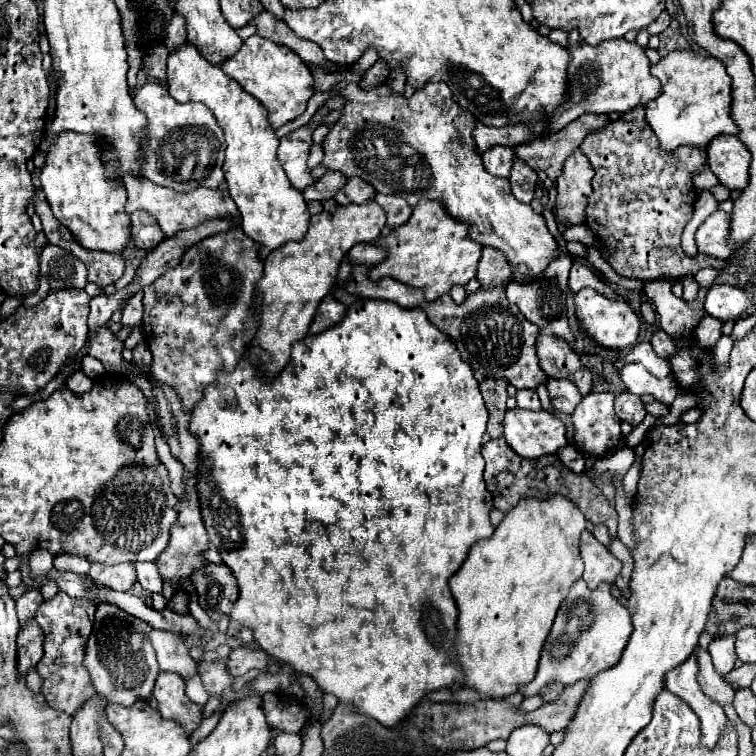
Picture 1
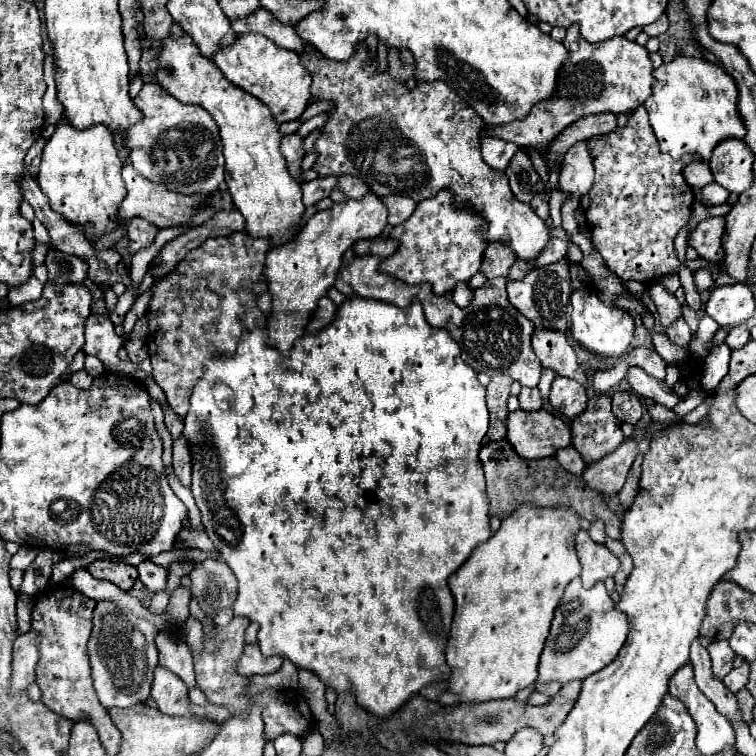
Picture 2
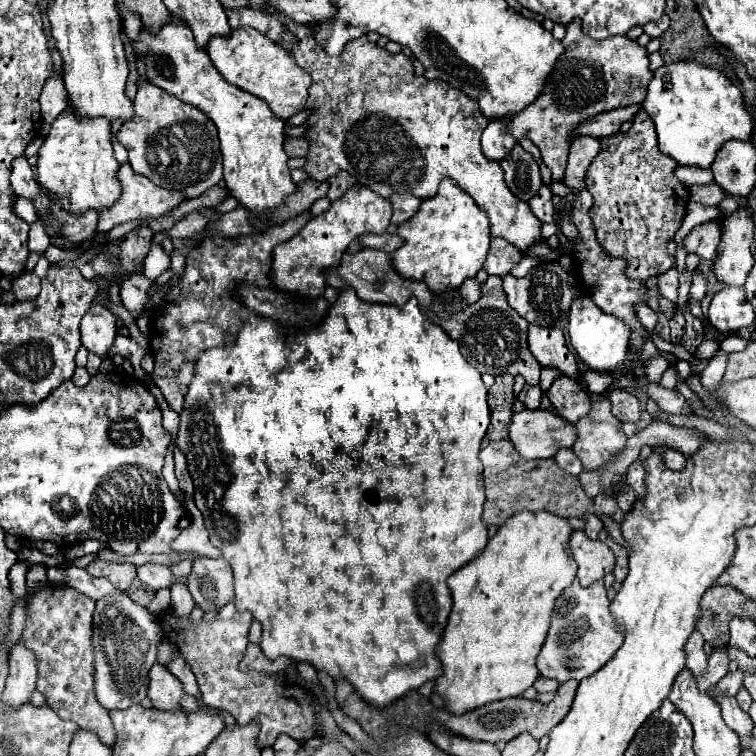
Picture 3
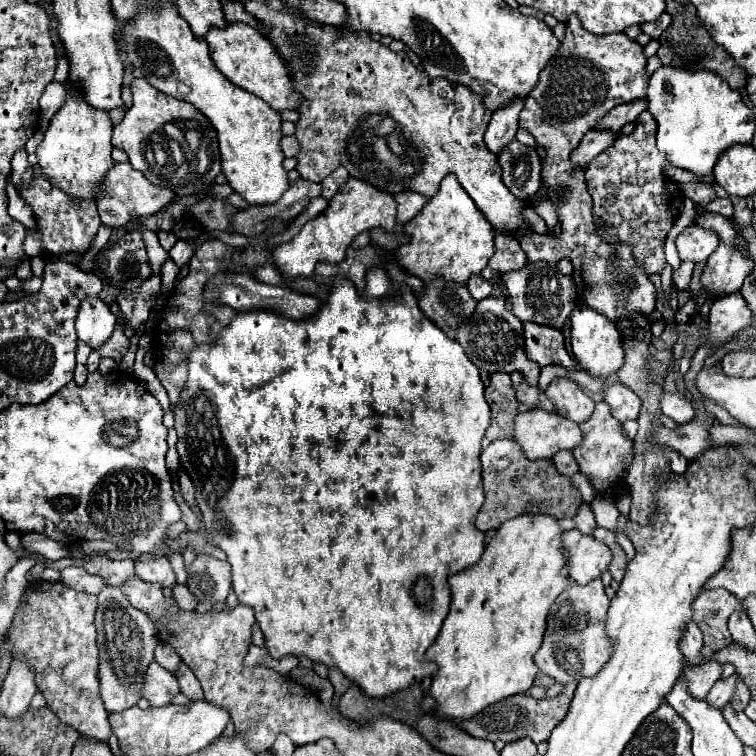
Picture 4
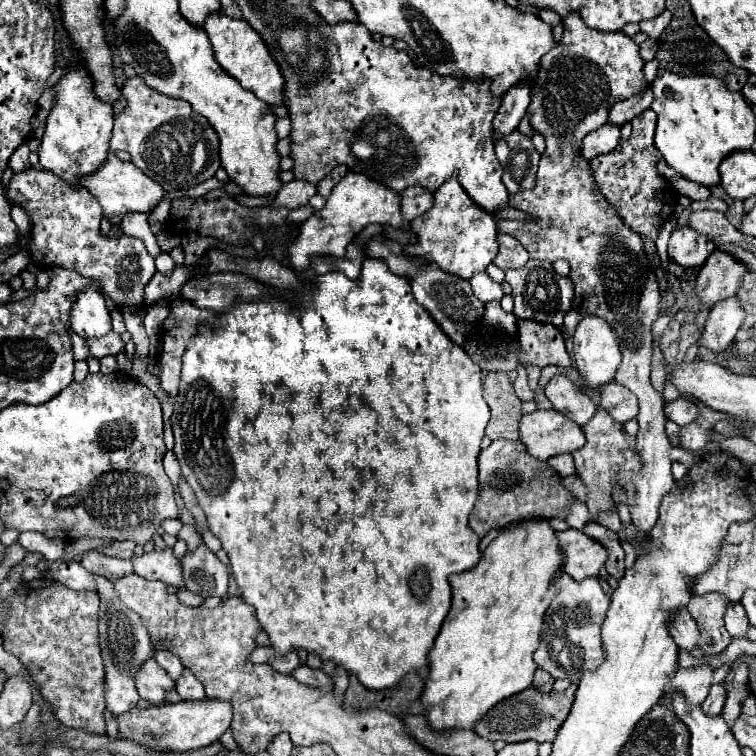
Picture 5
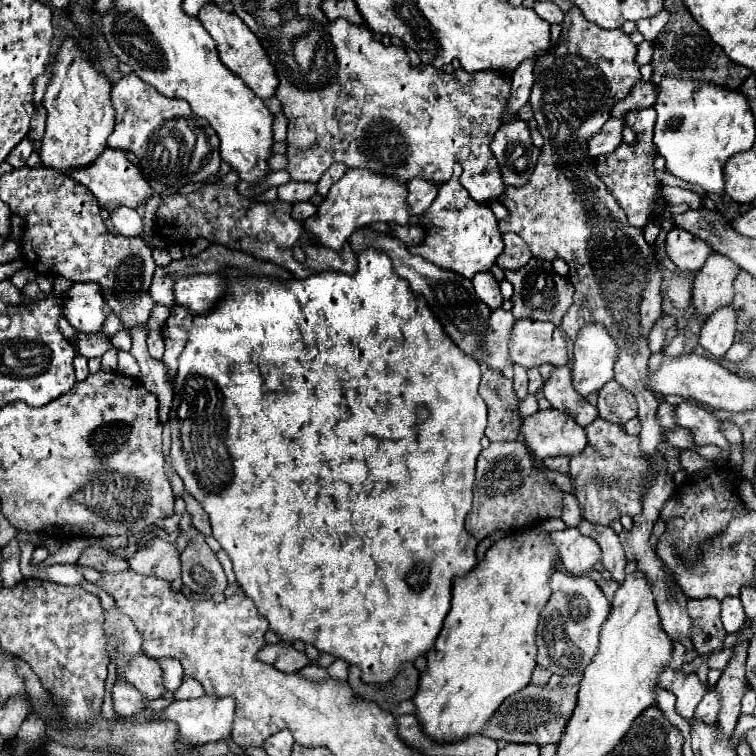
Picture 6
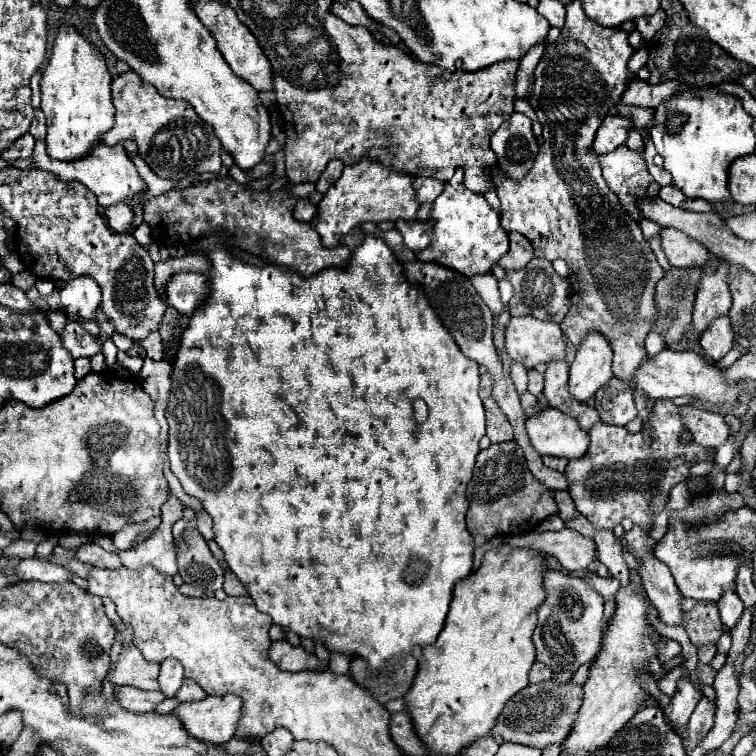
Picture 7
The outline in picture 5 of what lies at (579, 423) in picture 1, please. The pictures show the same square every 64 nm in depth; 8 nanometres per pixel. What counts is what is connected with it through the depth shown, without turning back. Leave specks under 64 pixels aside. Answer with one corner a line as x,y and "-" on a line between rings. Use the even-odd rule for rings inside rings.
598,408
596,416
592,416
592,420
582,426
582,430
586,434
586,446
572,452
572,458
576,466
576,476
588,490
584,502
588,506
590,520
596,522
602,512
616,512
616,504
634,504
636,488
632,480
642,472
642,462
636,454
636,440
628,436
622,424
614,422
602,408

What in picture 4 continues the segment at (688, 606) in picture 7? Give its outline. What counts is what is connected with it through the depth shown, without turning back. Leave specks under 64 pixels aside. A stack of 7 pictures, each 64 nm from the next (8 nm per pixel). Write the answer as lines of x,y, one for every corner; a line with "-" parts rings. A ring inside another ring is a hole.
722,588
706,590
700,592
700,596
692,602
692,610
694,610
692,620
704,634
704,646
708,646
712,652
718,652
732,644
726,620
732,612
742,610
740,600
736,600
730,592

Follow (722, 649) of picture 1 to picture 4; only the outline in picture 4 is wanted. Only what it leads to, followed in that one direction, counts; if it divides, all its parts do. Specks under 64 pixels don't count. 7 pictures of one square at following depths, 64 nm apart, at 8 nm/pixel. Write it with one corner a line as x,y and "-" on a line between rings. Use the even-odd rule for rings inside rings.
714,660
704,662
700,666
686,666
682,676
688,682
690,696
704,700
706,694
710,692
710,688
712,688
712,684
720,678
720,672
722,672
722,664
718,664

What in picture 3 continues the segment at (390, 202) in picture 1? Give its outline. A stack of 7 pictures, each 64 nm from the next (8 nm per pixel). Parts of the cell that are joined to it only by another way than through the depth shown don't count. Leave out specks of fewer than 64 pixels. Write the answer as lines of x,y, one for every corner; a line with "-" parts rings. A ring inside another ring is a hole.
412,194
390,196
390,202
392,202
392,208
394,208
392,224
402,224
402,222
410,220
418,212
418,208
422,204
422,200
416,198
416,196
412,196

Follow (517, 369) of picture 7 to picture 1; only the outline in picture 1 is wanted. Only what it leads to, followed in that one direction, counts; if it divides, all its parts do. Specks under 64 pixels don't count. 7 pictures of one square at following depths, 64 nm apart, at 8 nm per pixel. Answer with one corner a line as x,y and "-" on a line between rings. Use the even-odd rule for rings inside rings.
518,390
516,400
518,400
518,408
526,408
526,410
540,410
542,408
536,390

